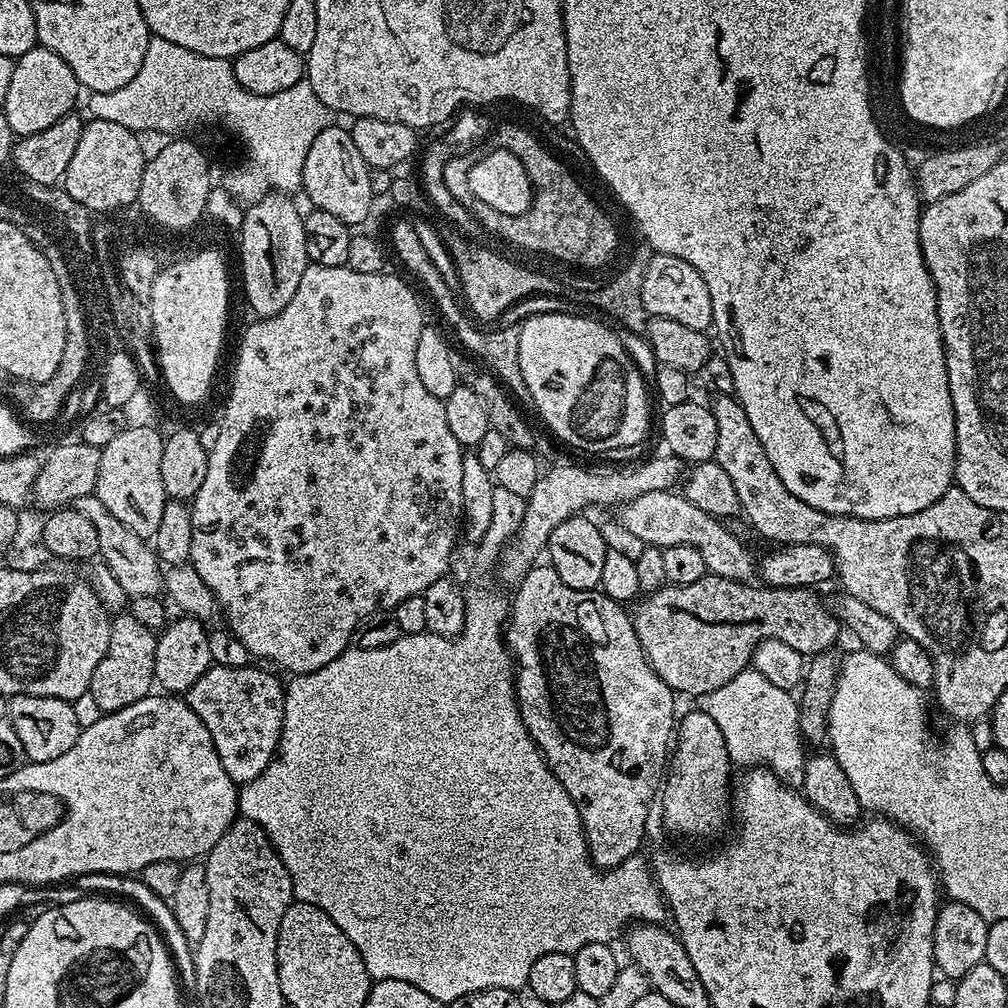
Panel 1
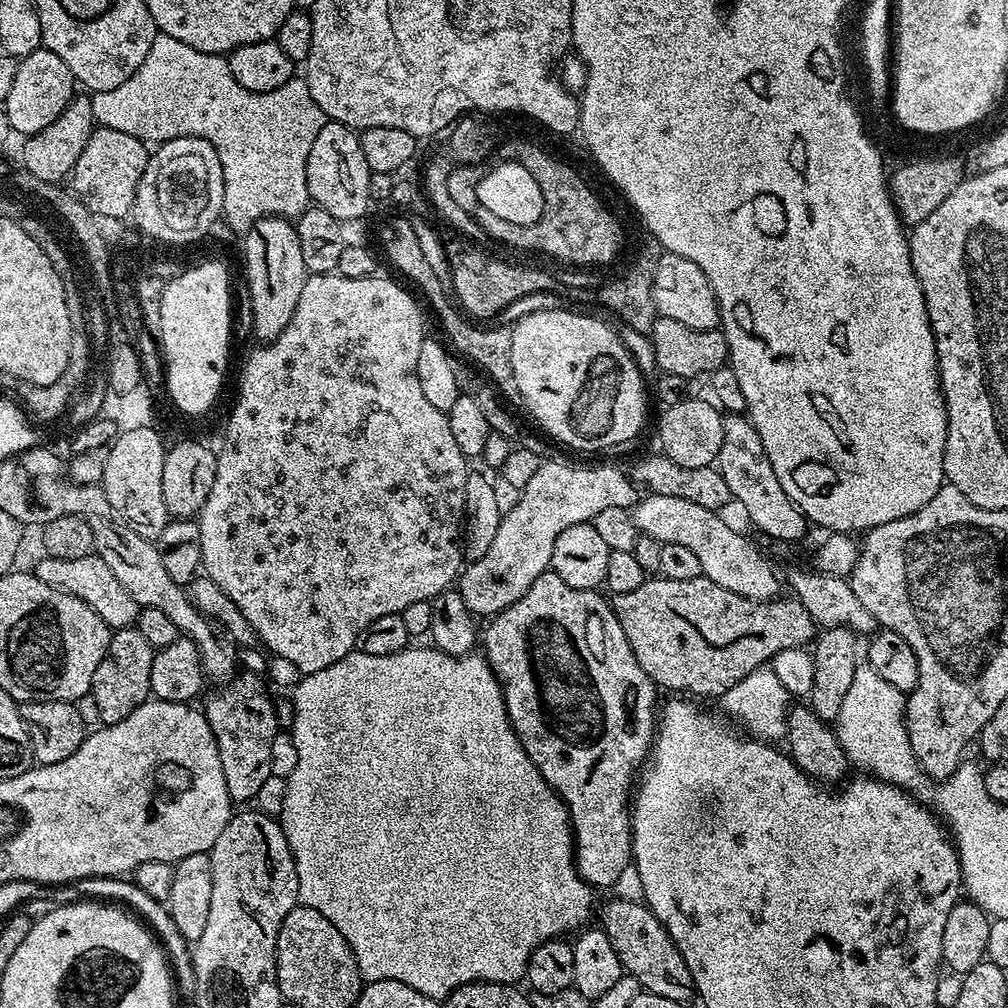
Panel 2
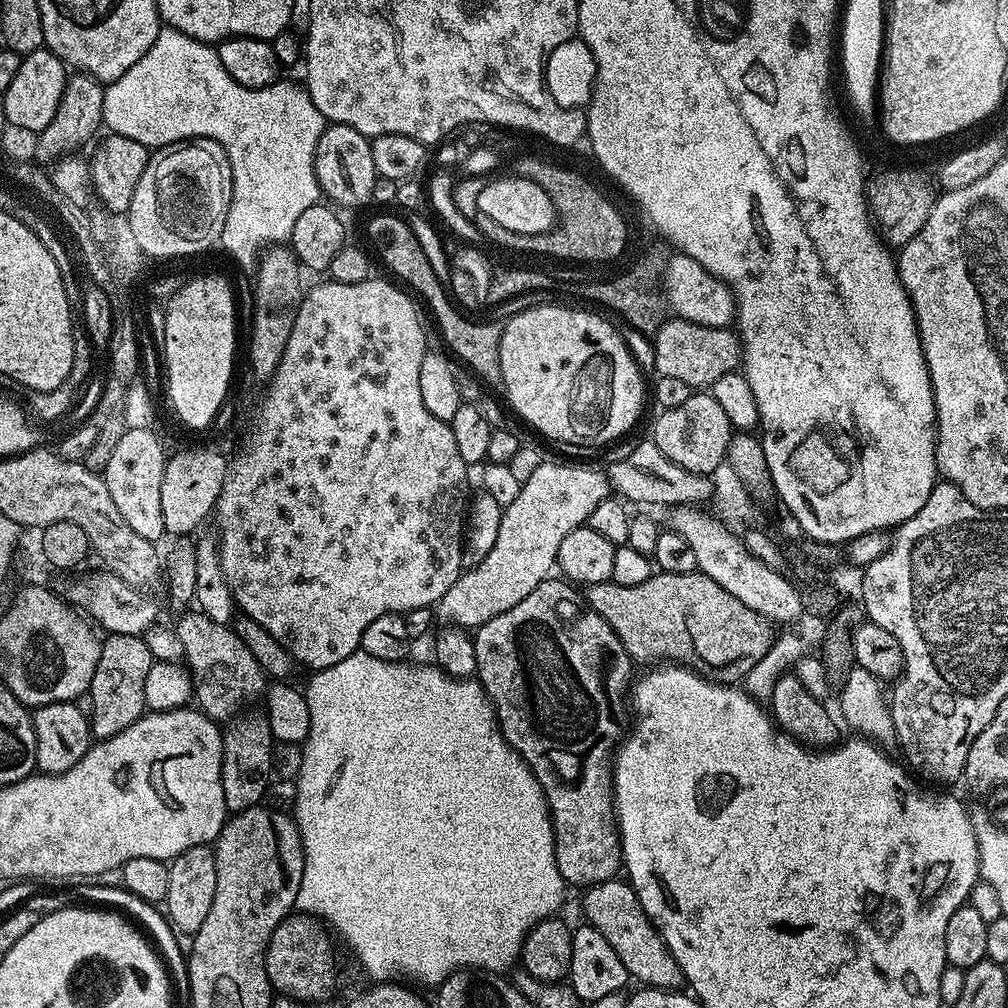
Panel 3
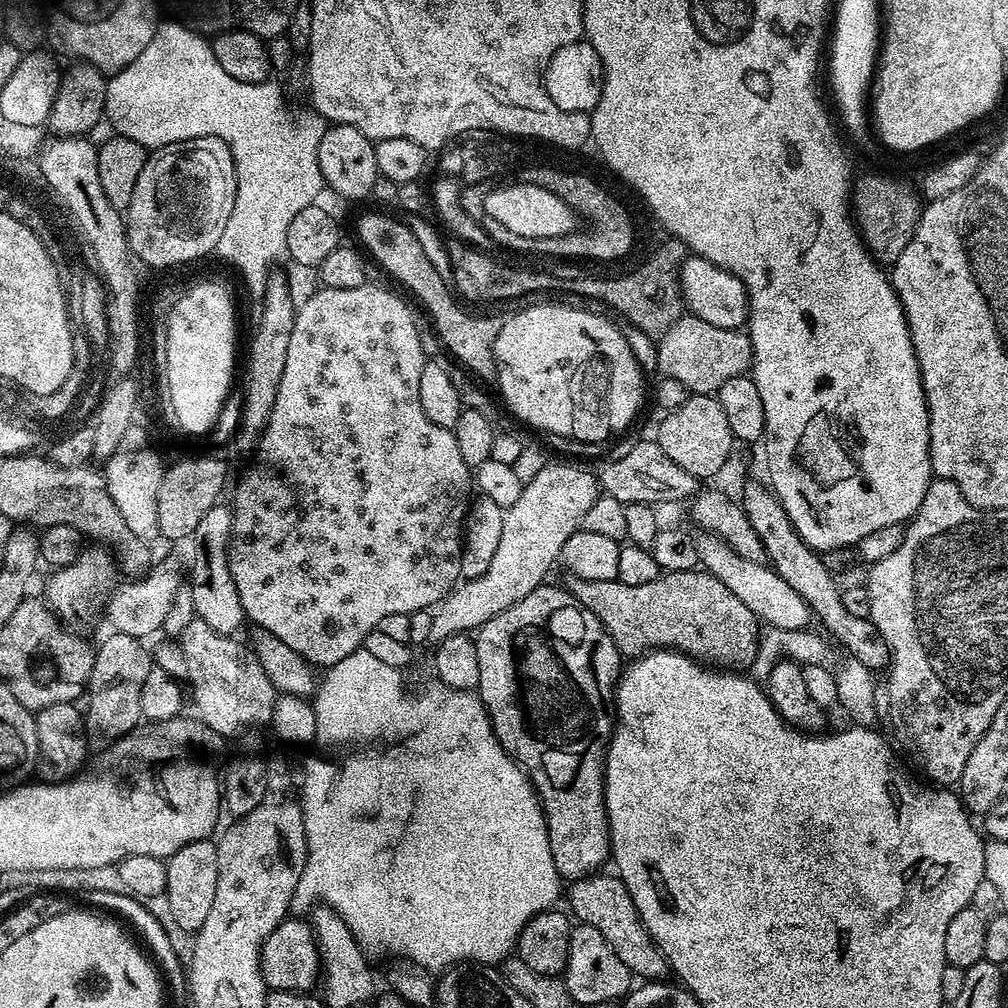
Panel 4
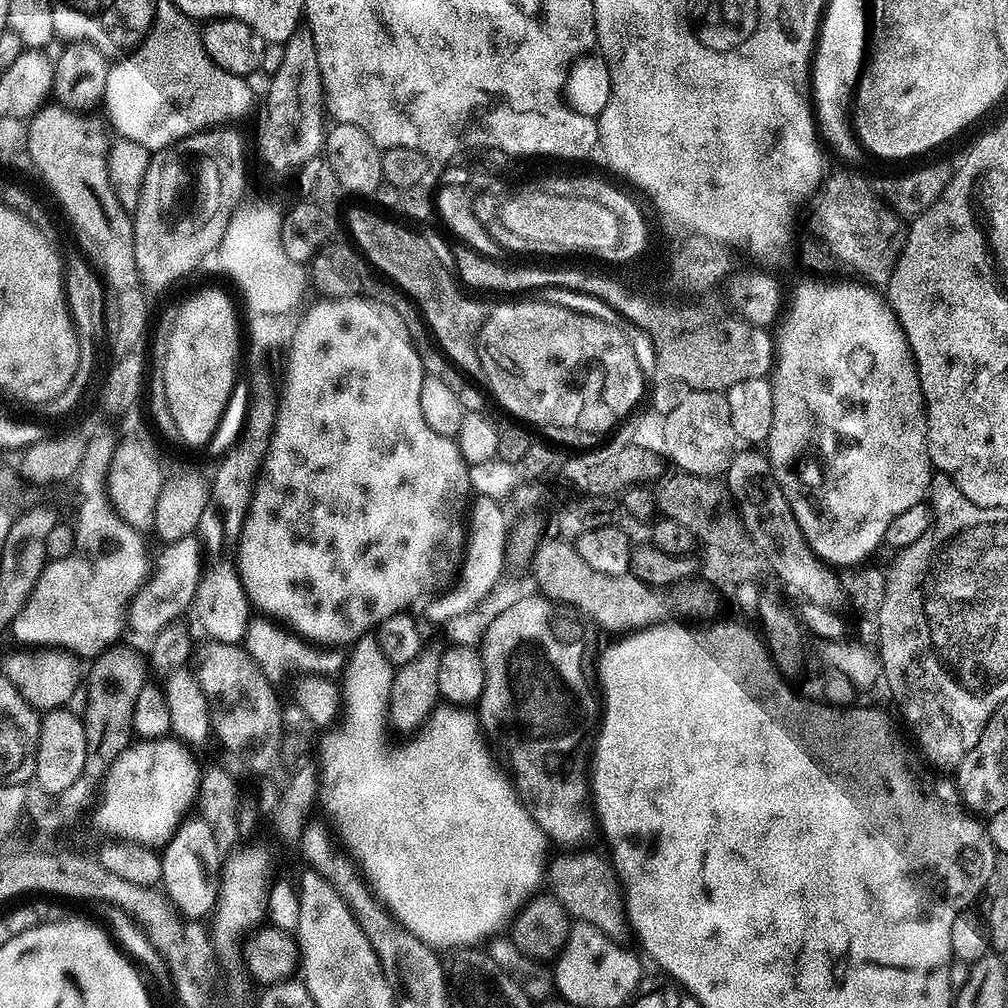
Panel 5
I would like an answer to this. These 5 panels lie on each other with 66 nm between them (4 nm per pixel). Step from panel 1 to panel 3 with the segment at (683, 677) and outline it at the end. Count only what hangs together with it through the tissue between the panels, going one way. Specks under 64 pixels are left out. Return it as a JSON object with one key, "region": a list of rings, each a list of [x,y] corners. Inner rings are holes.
{"region":[[[699,570],[690,574],[657,571],[639,586],[618,586],[609,582],[593,584],[587,592],[588,607],[608,623],[614,634],[618,634],[629,658],[637,665],[664,660],[660,662],[671,662],[713,682],[732,686],[750,674],[751,668],[766,655],[774,641],[773,621],[750,610],[750,606],[742,606],[742,602],[738,602],[738,598],[734,598],[730,590],[718,586],[718,582]]]}

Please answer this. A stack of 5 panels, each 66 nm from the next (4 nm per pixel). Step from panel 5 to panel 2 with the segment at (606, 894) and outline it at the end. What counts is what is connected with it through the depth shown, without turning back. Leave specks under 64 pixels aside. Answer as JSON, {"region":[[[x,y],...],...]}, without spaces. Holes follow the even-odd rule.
{"region":[[[611,899],[605,902],[599,923],[610,938],[610,946],[614,946],[614,954],[618,954],[625,973],[633,976],[645,992],[671,1000],[687,1001],[688,992],[690,996],[694,988],[692,975],[686,966],[686,958],[682,958],[662,922],[640,900]]]}

